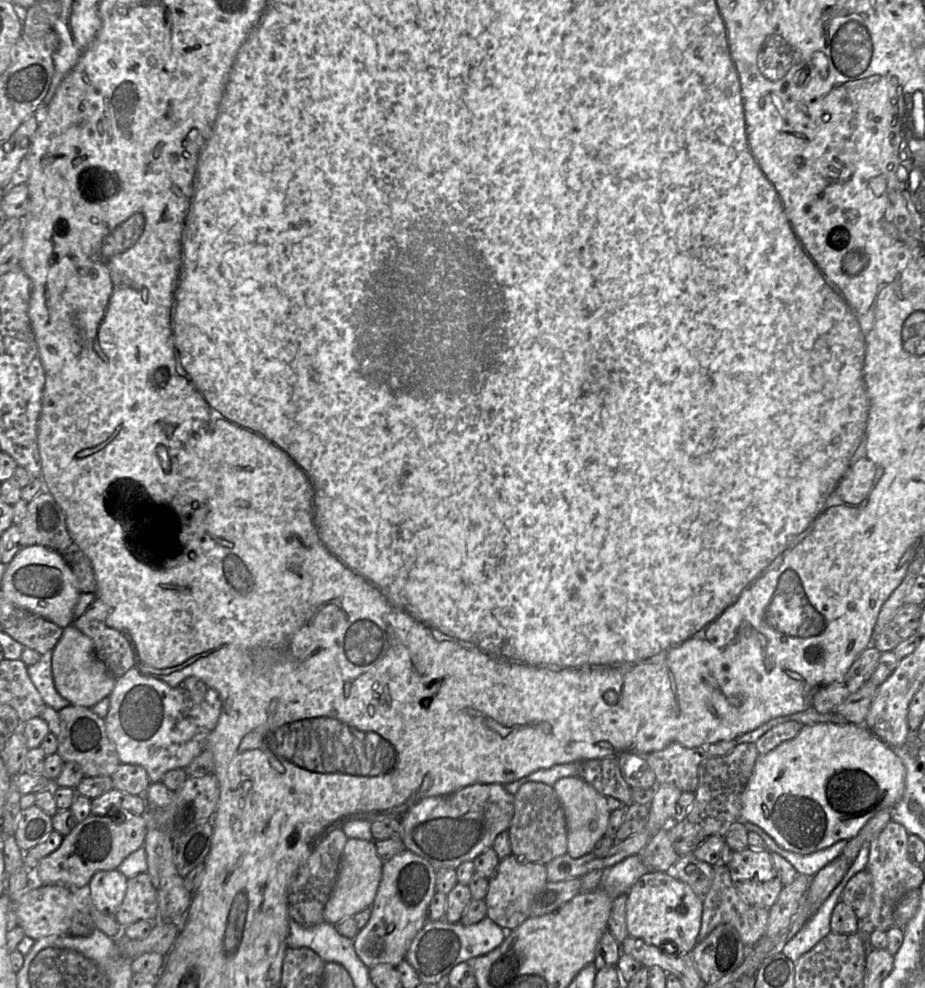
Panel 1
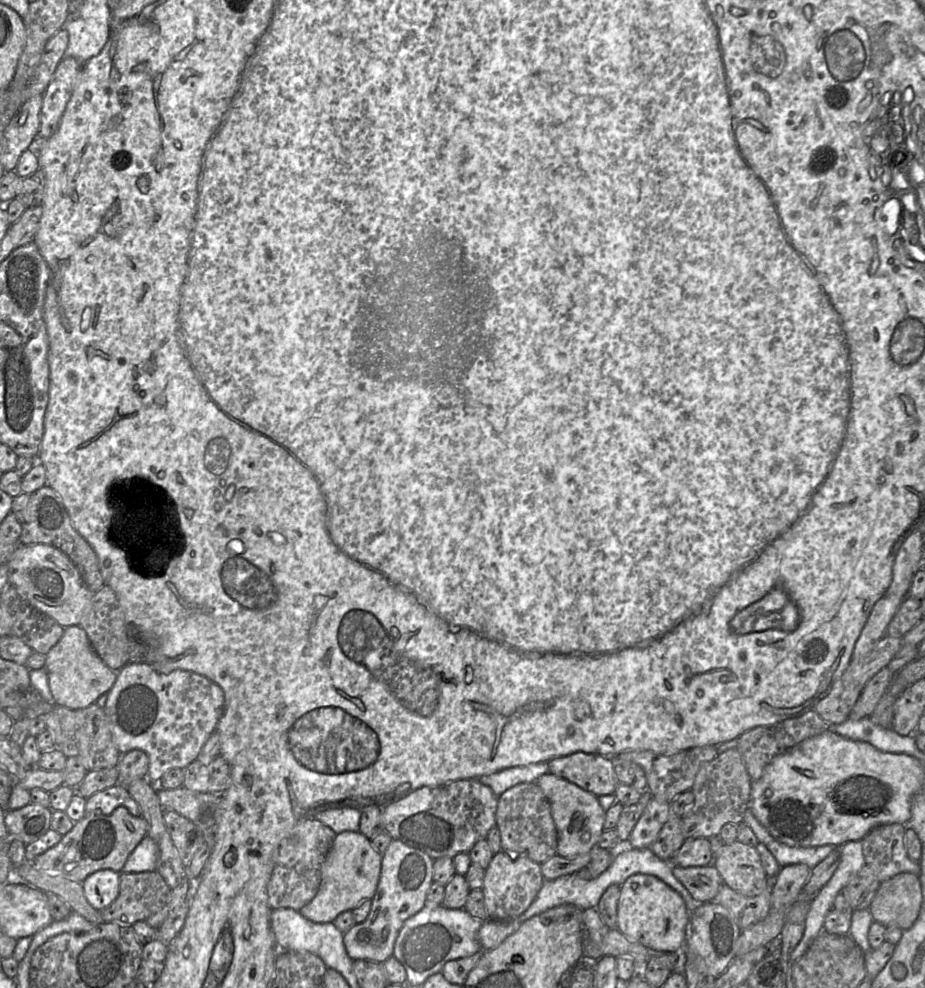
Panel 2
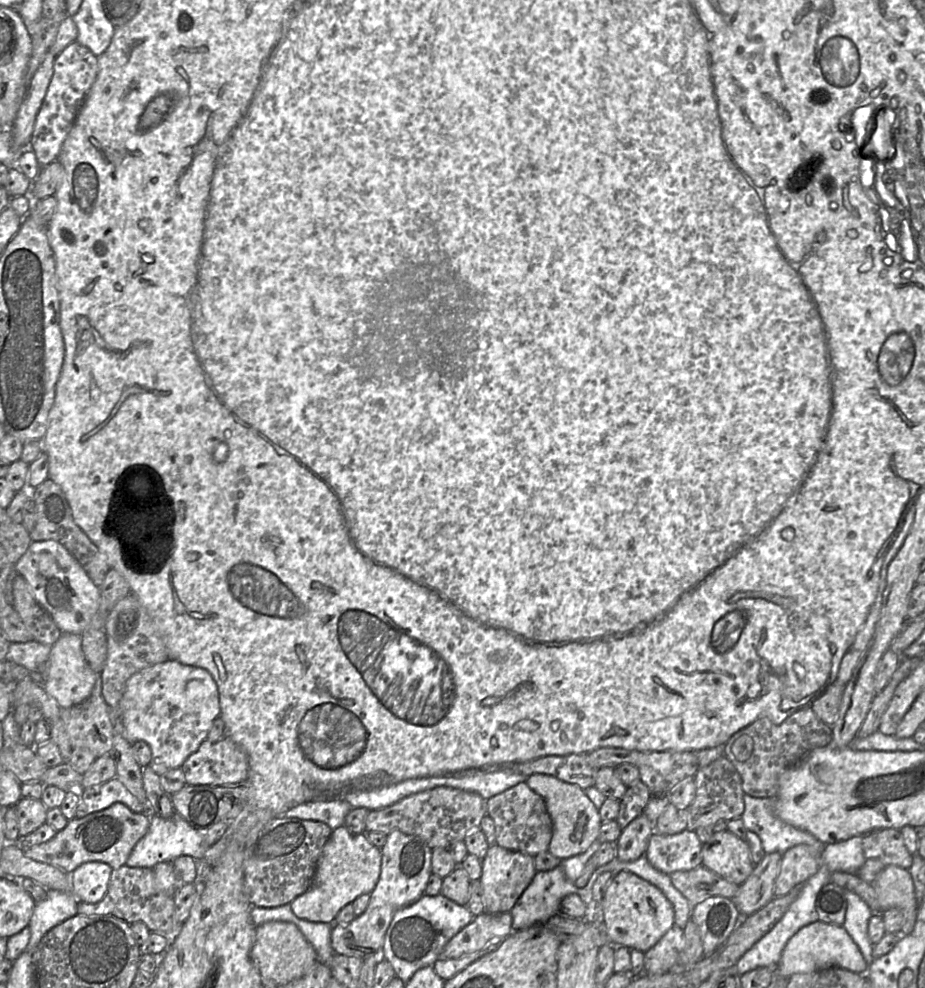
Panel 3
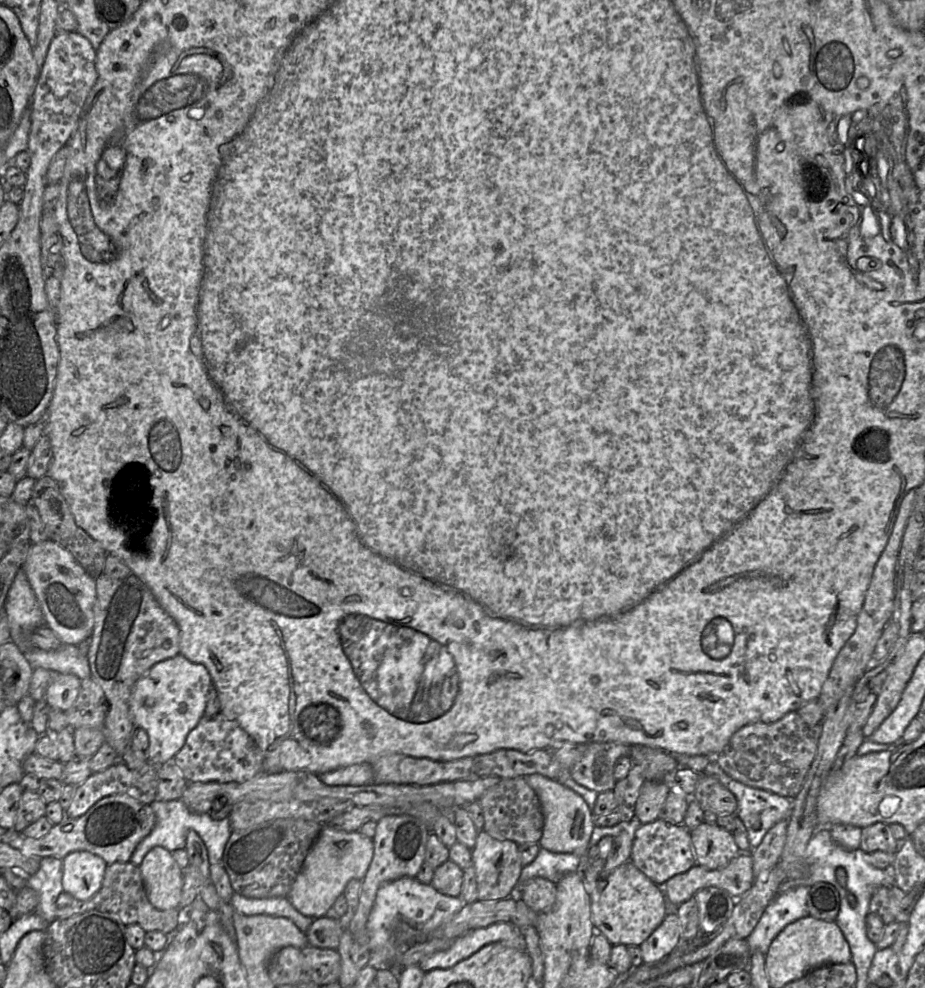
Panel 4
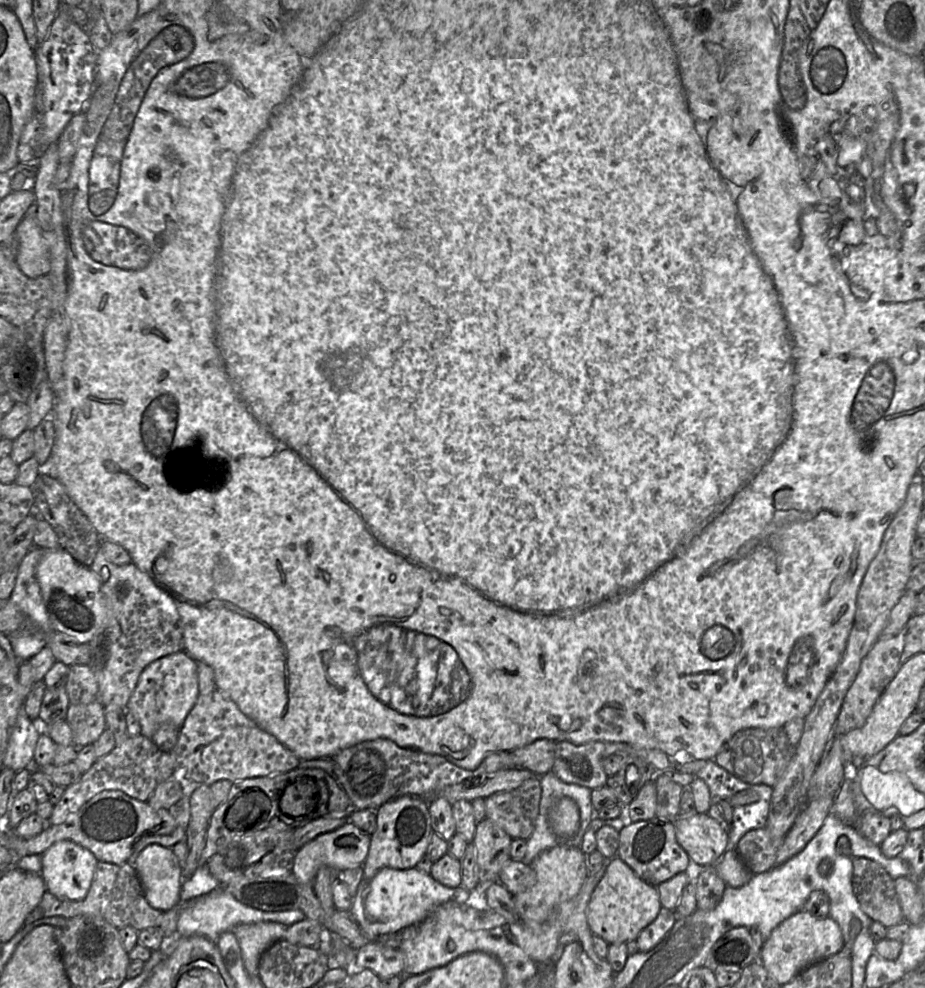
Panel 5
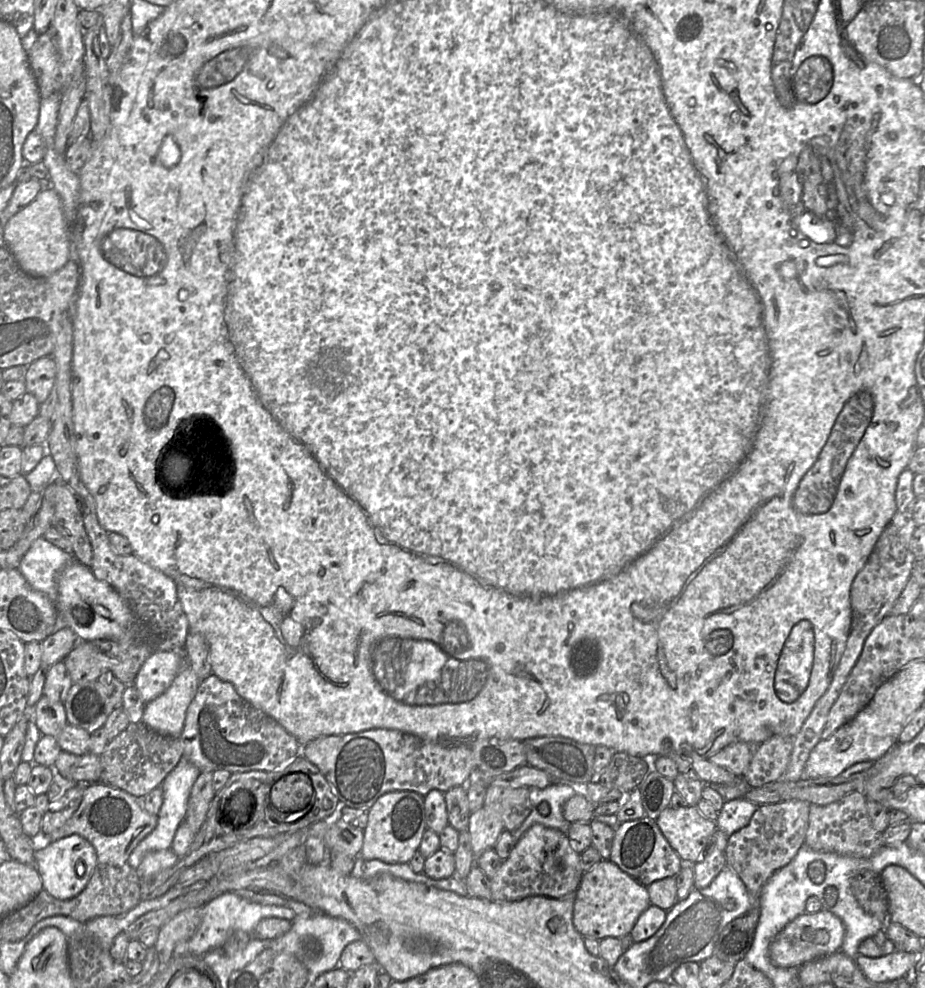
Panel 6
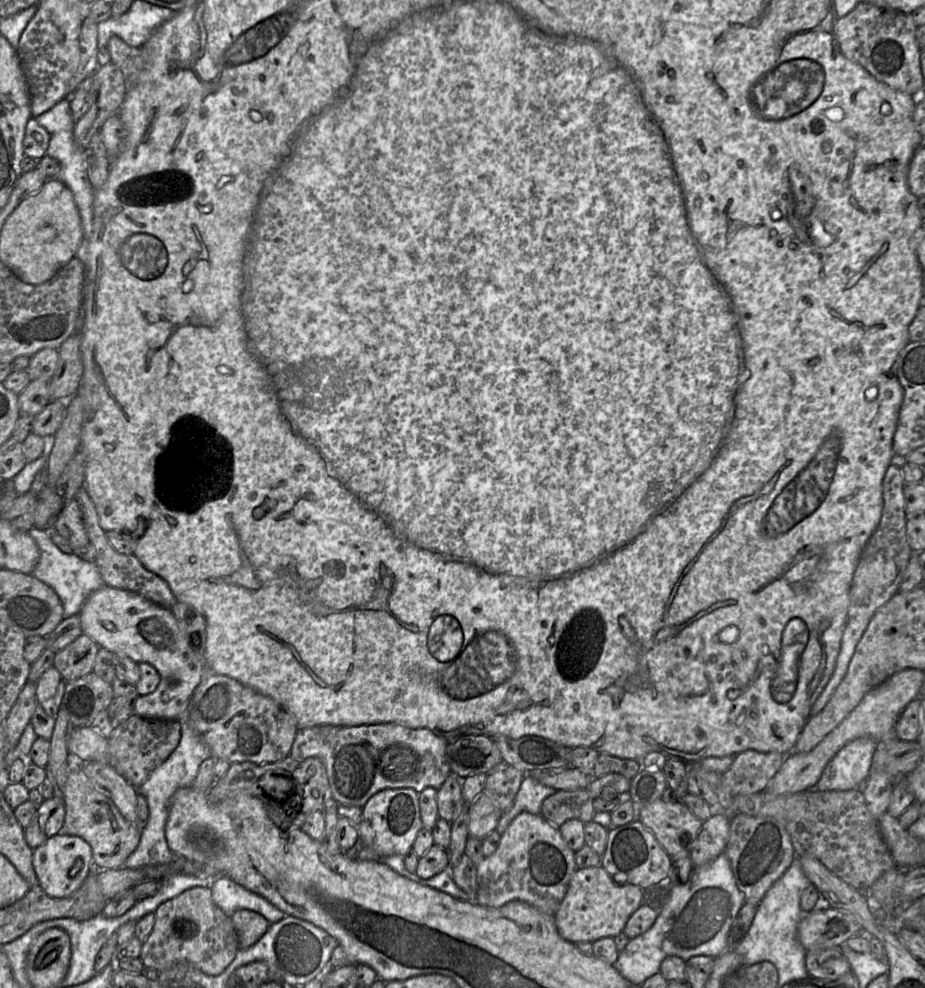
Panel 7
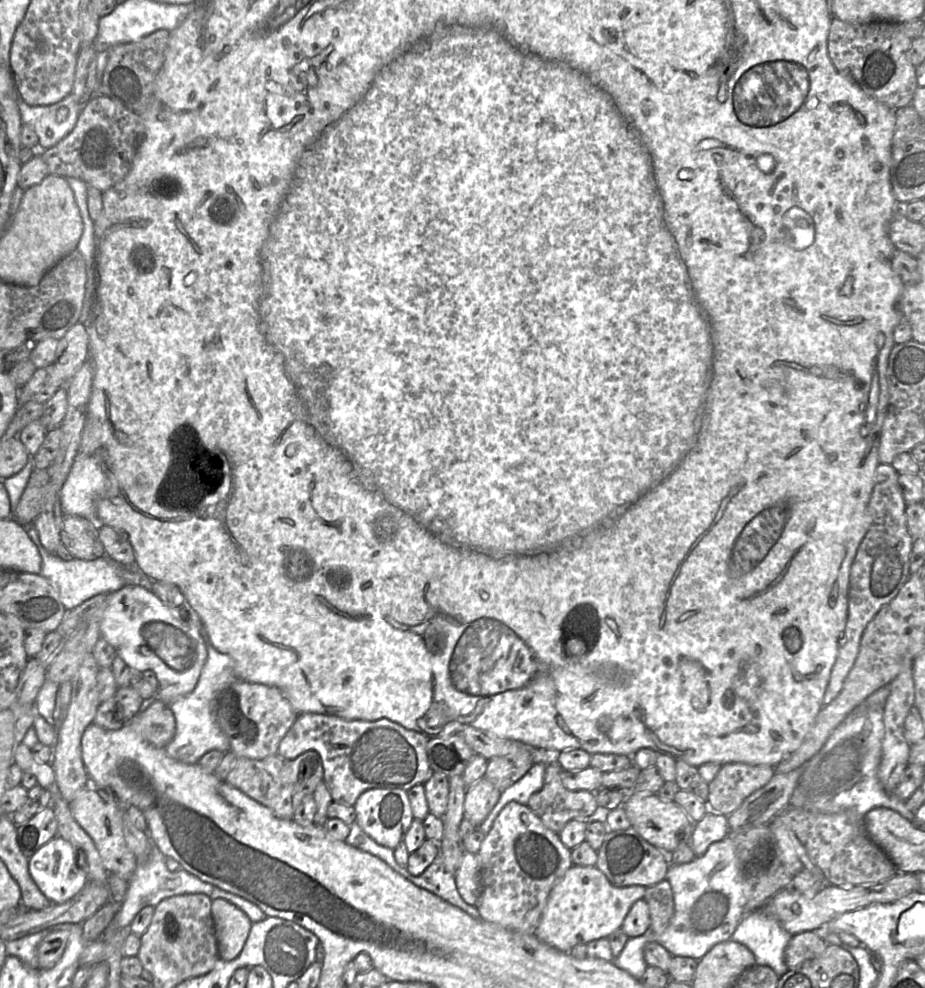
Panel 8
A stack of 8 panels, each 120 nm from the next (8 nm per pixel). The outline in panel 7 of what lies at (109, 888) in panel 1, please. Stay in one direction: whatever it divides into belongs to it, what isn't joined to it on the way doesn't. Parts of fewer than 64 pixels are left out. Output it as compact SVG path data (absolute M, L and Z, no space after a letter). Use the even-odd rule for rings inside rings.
M59 833L50 837L46 842L34 849L32 864L36 873L39 886L53 898L65 898L78 890L87 879L88 875L96 869L93 864L91 846L81 837ZM75 866L82 869L77 876L71 877L70 871Z

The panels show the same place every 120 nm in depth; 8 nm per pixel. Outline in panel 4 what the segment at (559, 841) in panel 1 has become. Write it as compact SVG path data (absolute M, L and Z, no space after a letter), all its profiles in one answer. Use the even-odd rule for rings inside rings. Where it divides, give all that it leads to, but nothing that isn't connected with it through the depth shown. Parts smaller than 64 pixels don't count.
M524 777L500 780L497 785L487 790L477 802L483 809L483 830L490 836L498 840L514 841L518 845L539 844L543 833L544 816L539 798Z

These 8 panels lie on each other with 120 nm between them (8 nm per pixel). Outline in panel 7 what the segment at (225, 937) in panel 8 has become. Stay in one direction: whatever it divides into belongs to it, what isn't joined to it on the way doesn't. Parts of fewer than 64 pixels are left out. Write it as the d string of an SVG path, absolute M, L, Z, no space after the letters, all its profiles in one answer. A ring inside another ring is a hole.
M246 909L236 910L230 917L238 936L239 949L255 944L271 925L261 914Z

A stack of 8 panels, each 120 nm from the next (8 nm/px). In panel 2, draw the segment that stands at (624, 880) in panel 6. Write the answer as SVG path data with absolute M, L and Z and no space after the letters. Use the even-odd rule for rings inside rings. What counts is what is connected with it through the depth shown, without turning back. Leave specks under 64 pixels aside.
M634 874L620 886L617 907L618 930L629 940L659 952L676 952L686 943L689 913L683 898L662 880Z

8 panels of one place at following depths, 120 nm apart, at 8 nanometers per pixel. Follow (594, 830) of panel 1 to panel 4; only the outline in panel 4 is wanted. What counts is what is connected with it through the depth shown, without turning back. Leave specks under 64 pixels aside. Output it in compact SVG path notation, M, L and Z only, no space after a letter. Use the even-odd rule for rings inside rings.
M531 774L524 778L539 798L544 816L540 848L553 853L577 853L583 849L588 850L596 824L595 815L583 797L559 781L540 774Z

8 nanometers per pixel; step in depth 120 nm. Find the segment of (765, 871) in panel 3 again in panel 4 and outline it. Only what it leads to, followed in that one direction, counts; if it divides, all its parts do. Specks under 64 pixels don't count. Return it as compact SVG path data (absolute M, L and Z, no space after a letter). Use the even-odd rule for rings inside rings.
M781 820L764 835L761 843L753 849L753 874L756 878L761 872L779 864L787 835L788 820Z

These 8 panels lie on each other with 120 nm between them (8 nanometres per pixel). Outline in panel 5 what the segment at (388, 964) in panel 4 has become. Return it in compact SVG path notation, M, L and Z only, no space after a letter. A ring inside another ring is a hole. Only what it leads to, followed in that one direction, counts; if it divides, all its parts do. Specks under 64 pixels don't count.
M385 867L371 881L365 879L361 881L349 911L363 933L370 940L376 940L380 935L394 933L411 925L419 925L437 907L448 901L466 904L468 900L476 898L473 898L471 891L462 886L446 887L416 868L398 870Z

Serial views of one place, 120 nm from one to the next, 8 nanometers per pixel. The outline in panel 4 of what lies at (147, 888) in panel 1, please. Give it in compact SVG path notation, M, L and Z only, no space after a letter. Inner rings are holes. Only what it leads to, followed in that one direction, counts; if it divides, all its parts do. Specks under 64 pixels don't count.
M130 862L107 864L100 889L88 900L78 900L64 891L57 897L57 919L69 918L88 911L109 912L118 916L126 926L138 924L146 932L155 930L166 935L174 934L182 925L181 909L159 910L150 903L140 868Z

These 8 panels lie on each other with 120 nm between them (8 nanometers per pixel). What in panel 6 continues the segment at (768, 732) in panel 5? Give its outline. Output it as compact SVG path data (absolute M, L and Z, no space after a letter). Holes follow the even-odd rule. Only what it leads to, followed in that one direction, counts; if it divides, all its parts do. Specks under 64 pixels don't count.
M742 741L733 742L711 755L708 759L711 763L742 777L751 762L757 745L759 744Z

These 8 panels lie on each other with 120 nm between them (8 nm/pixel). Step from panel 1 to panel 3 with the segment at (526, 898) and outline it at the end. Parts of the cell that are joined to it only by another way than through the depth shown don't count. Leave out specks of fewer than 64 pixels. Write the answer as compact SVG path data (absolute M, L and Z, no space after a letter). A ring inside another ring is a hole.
M497 844L489 846L485 857L481 860L481 865L480 881L483 888L483 905L485 912L491 914L510 912L537 872L532 856L507 850Z

